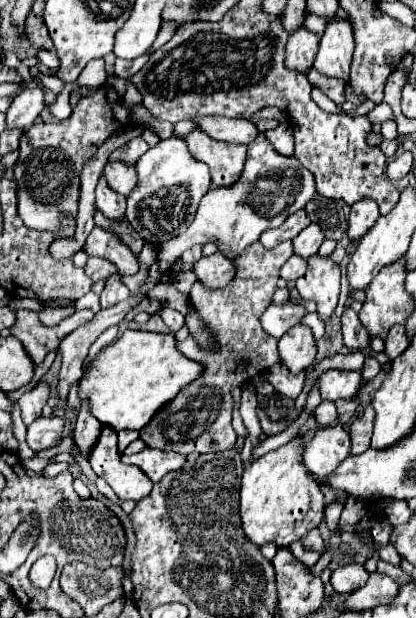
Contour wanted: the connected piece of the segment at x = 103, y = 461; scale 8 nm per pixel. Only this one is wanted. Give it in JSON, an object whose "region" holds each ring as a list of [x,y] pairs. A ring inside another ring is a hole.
{"region":[[[109,425],[101,427],[99,439],[89,451],[89,463],[93,471],[103,477],[121,501],[143,499],[149,495],[153,481],[135,465],[125,465],[117,451],[117,431]]]}

